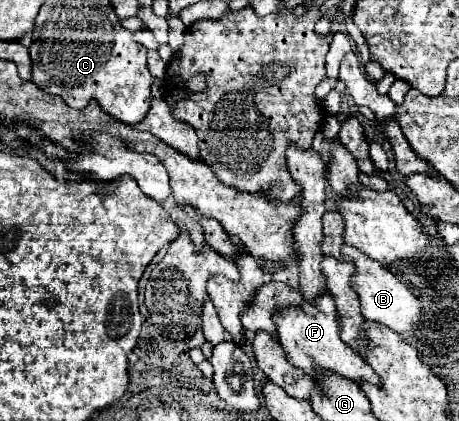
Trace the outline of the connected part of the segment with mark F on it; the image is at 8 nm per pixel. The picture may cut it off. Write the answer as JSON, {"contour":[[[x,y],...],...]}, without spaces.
{"contour":[[[330,294],[318,298],[316,302],[302,302],[302,308],[286,308],[286,312],[274,316],[276,328],[278,328],[278,342],[282,344],[290,364],[312,376],[316,382],[322,380],[322,374],[318,372],[328,370],[334,372],[346,380],[354,382],[368,382],[380,388],[380,380],[374,374],[374,370],[364,362],[364,358],[356,352],[352,352],[342,340],[340,340],[340,324],[338,324],[338,310],[334,308],[334,300],[330,300]]]}

